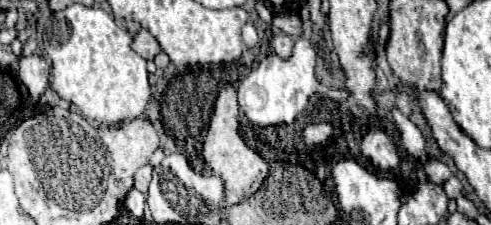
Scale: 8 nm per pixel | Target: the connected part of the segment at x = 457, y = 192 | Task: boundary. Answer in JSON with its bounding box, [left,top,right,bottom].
[443,176,461,200]

